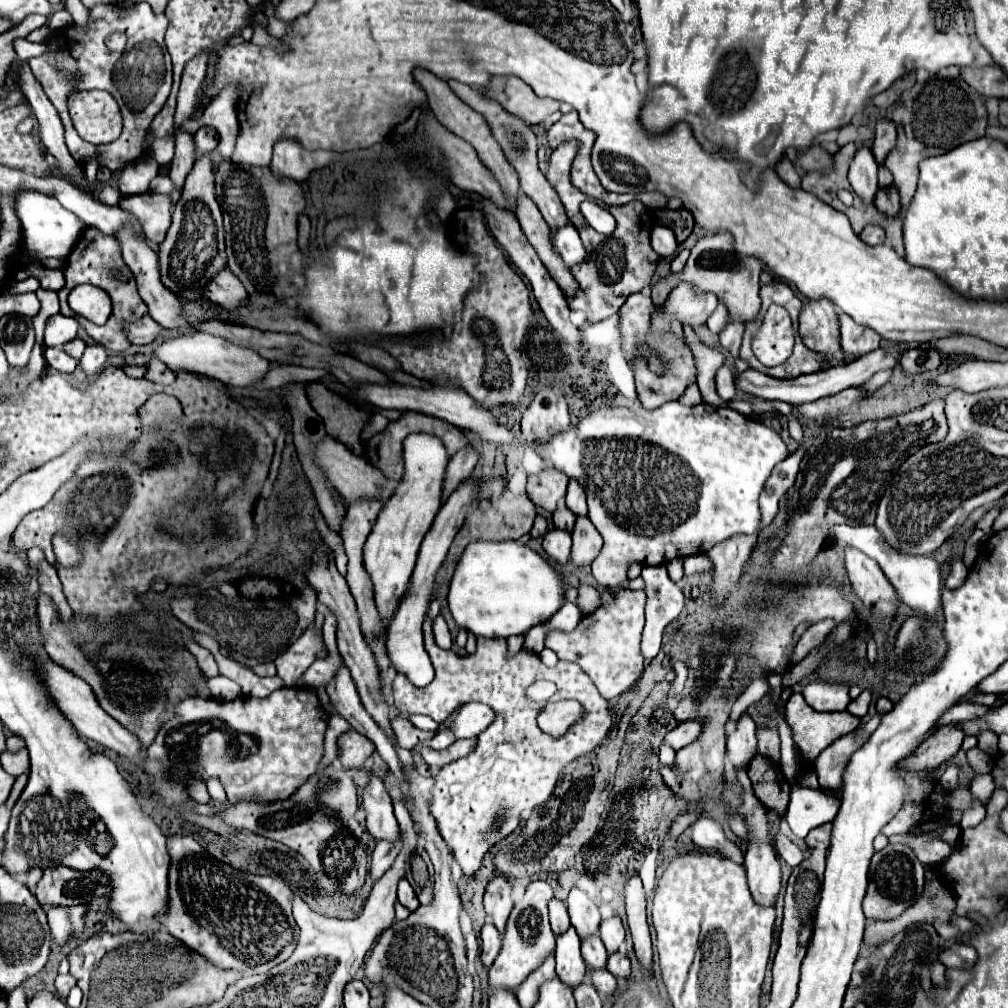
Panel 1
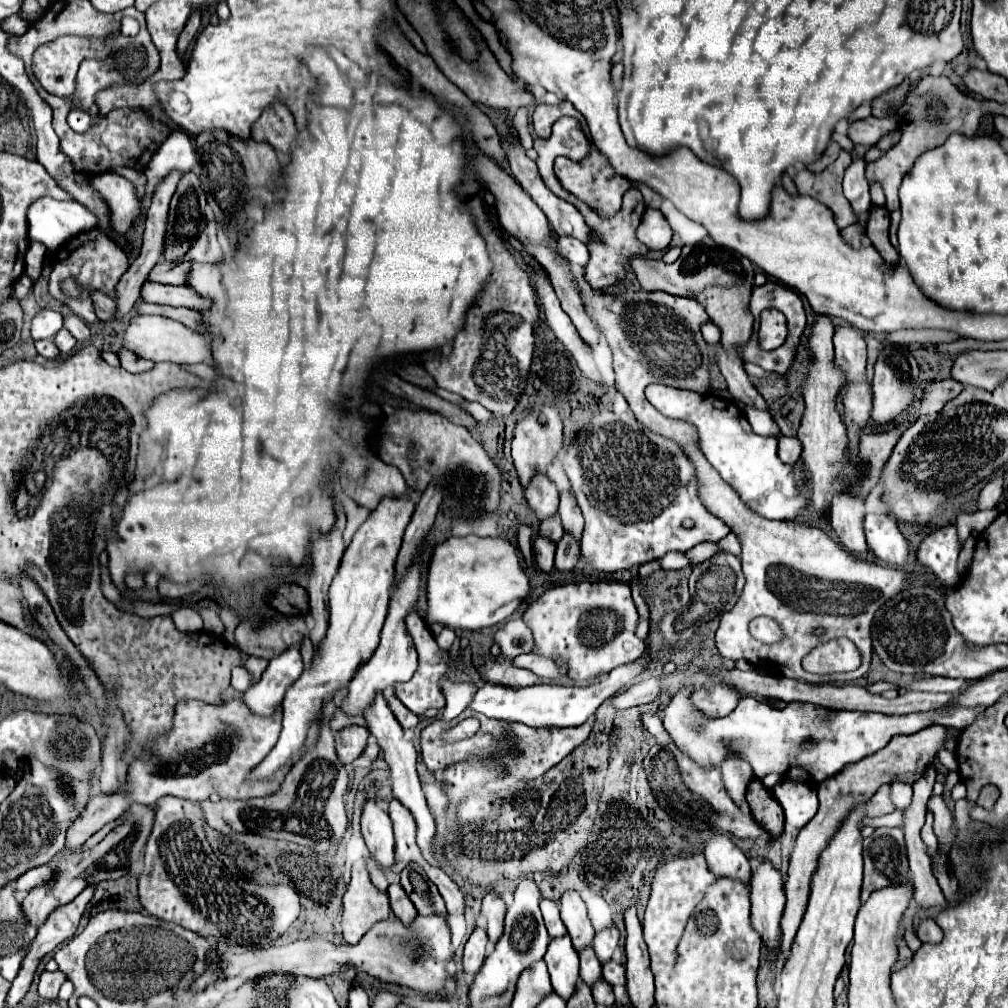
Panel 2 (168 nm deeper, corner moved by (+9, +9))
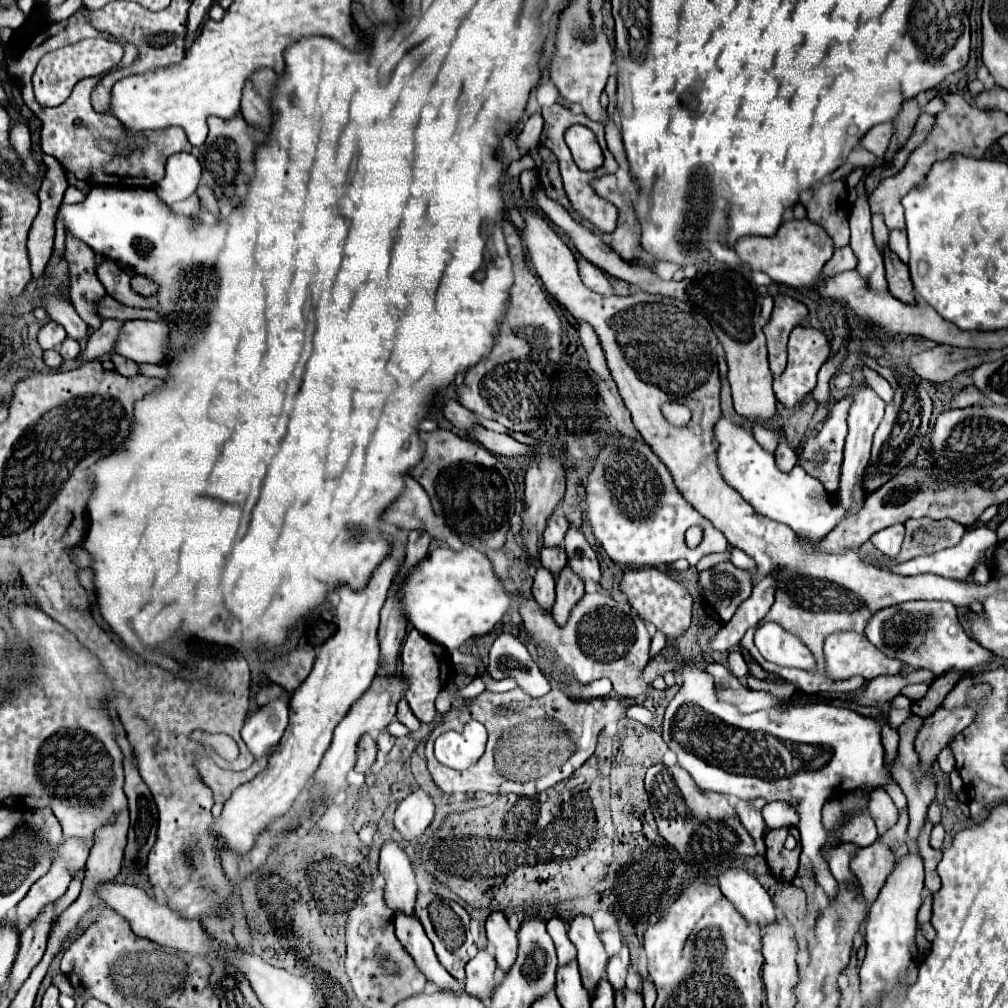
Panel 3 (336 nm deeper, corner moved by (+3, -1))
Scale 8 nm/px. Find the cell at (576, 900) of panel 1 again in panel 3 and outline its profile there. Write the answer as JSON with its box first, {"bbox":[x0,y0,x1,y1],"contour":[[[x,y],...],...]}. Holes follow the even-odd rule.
{"bbox":[568,915,608,991],"contour":[[[576,915],[570,921],[568,937],[578,949],[578,967],[580,967],[582,983],[588,991],[592,991],[596,983],[604,977],[608,953],[604,951],[604,945],[598,939],[598,933],[588,915]]]}

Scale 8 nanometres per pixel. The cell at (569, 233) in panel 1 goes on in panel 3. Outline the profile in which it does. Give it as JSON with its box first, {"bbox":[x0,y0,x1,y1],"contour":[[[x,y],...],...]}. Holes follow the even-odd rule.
{"bbox":[578,257,612,295],"contour":[[[578,257],[578,269],[580,269],[580,277],[582,277],[582,281],[588,289],[592,289],[596,293],[602,293],[602,295],[612,293],[612,287],[608,283],[604,271],[600,271],[596,265],[592,265],[584,257]]]}

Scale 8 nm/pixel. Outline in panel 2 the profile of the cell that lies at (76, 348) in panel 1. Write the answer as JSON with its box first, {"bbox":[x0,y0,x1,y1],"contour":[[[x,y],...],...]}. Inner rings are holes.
{"bbox":[54,329,76,353],"contour":[[[62,329],[62,331],[54,337],[54,343],[56,343],[56,347],[60,349],[60,353],[70,353],[70,351],[74,351],[74,347],[76,347],[76,339],[70,335],[68,329]]]}

